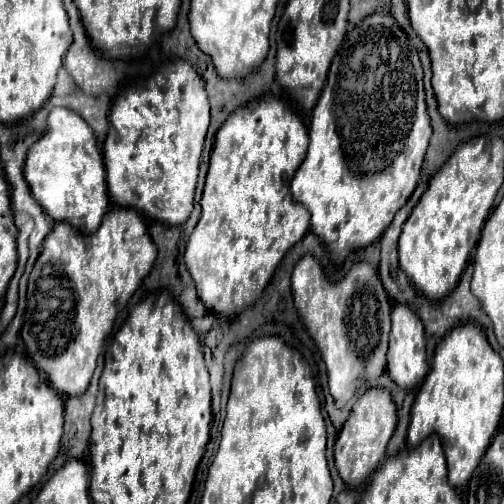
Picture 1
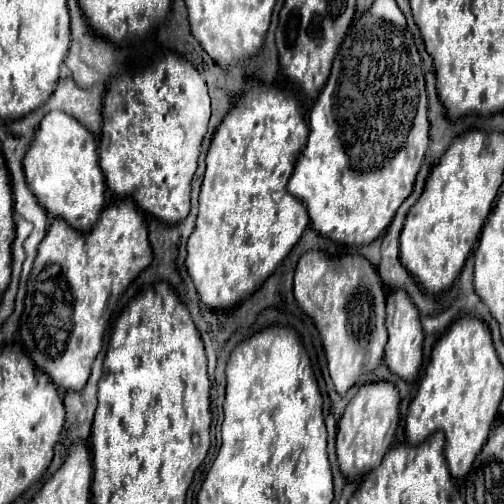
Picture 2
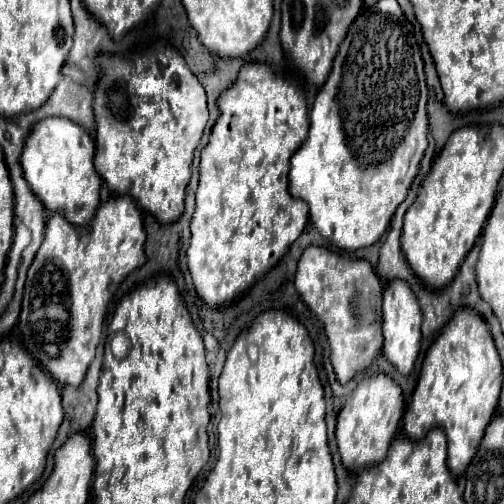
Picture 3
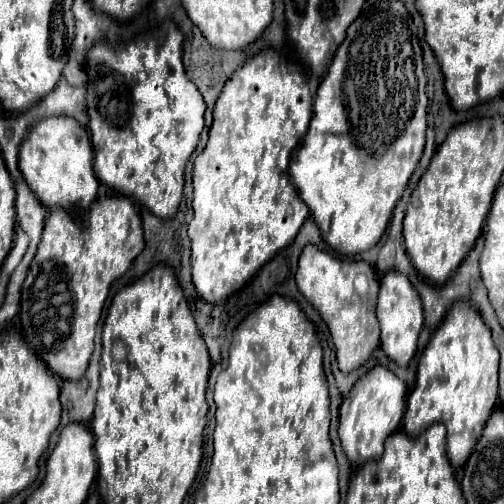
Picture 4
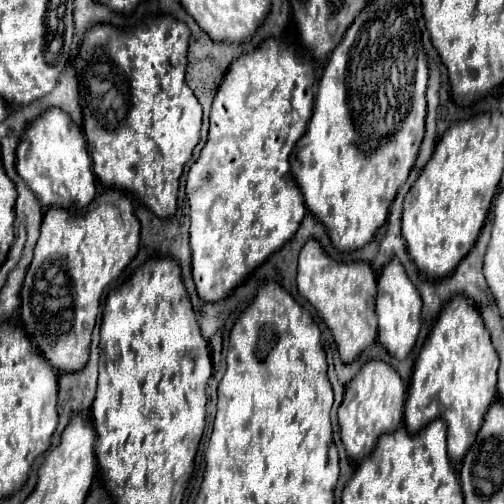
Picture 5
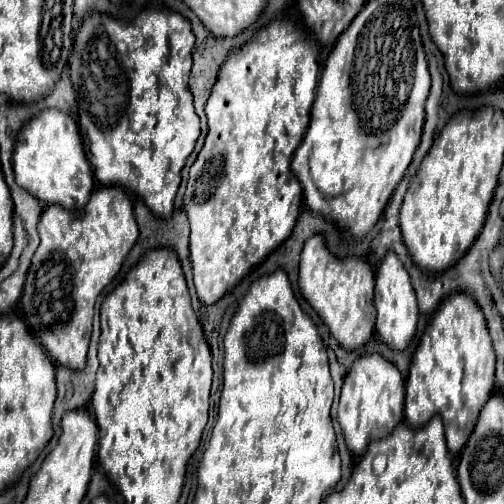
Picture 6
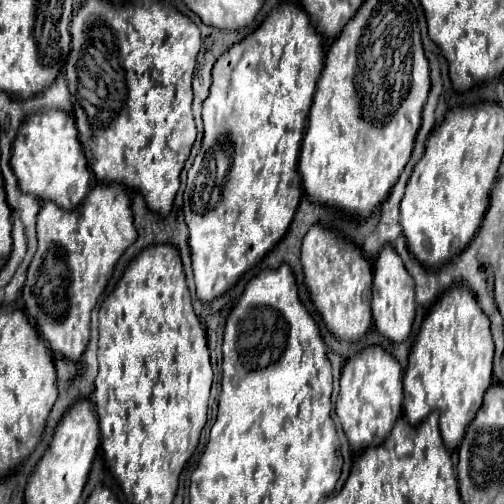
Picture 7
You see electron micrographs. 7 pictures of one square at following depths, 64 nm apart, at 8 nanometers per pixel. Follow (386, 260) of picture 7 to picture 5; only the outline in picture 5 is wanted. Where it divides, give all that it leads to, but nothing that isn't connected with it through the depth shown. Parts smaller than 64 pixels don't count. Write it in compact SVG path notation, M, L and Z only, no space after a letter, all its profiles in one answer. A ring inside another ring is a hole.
M392 260L392 264L388 264L388 268L384 268L384 272L378 278L376 314L378 314L378 324L380 324L378 342L394 358L404 360L412 352L418 332L420 332L420 312L422 312L422 300L420 300L418 290L408 280L404 268L400 268L400 264L396 264L396 260Z

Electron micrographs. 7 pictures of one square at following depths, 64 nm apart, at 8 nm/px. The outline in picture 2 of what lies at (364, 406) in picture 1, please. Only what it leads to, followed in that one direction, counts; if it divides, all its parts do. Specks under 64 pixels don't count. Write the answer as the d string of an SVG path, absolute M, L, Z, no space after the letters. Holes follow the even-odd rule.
M372 382L362 386L354 400L348 404L344 416L338 422L336 434L338 466L348 480L360 480L362 476L366 476L372 468L376 468L376 464L380 464L380 460L388 452L400 422L398 404L398 390L390 382Z

